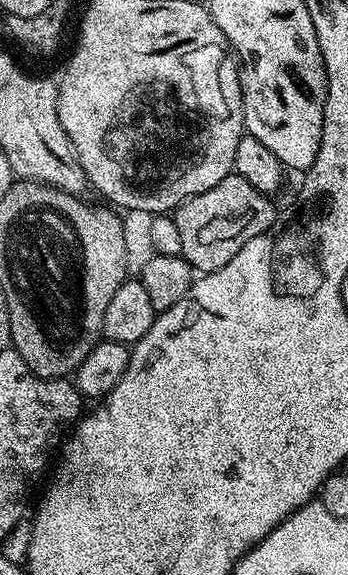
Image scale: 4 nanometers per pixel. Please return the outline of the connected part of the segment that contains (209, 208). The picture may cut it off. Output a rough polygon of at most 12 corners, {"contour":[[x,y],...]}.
{"contour":[[228,175],[174,212],[193,272],[277,222],[259,187]]}

